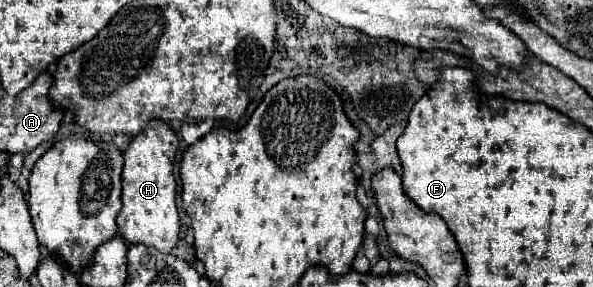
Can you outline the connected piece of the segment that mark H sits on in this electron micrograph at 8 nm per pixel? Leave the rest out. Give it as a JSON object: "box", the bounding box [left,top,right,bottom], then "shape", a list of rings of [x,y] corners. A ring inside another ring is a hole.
{"box":[116,120,180,254],"shape":[[[162,120],[146,124],[142,134],[134,136],[124,152],[122,172],[122,210],[116,218],[118,228],[128,244],[146,244],[162,254],[168,254],[180,234],[180,218],[176,208],[176,178],[174,158],[178,150],[176,132]]]}

